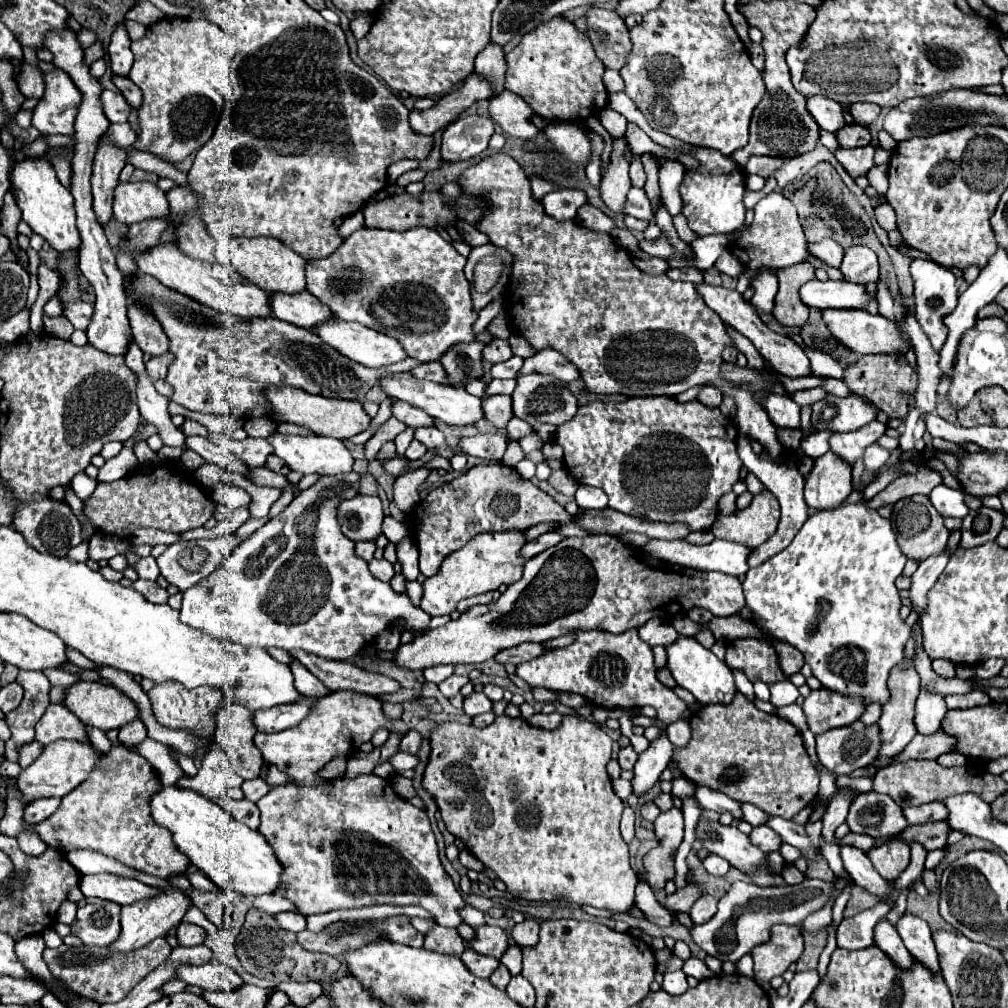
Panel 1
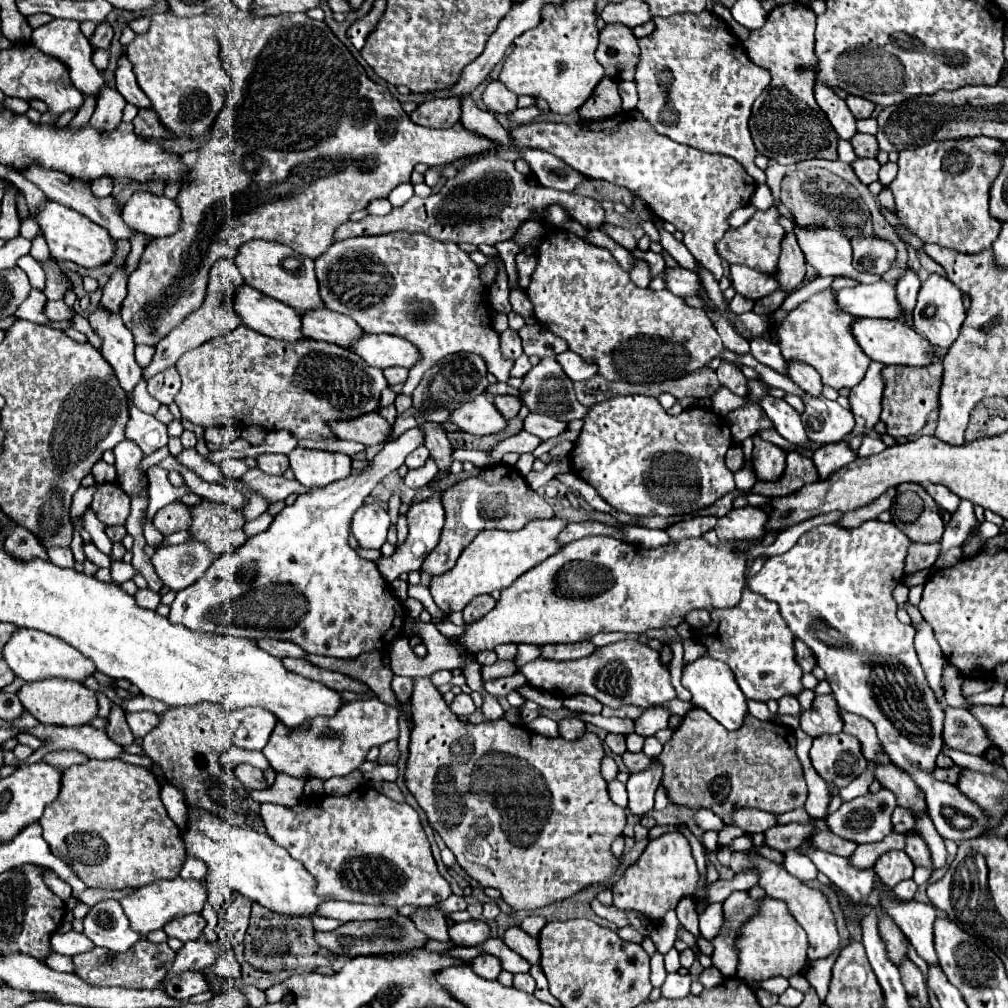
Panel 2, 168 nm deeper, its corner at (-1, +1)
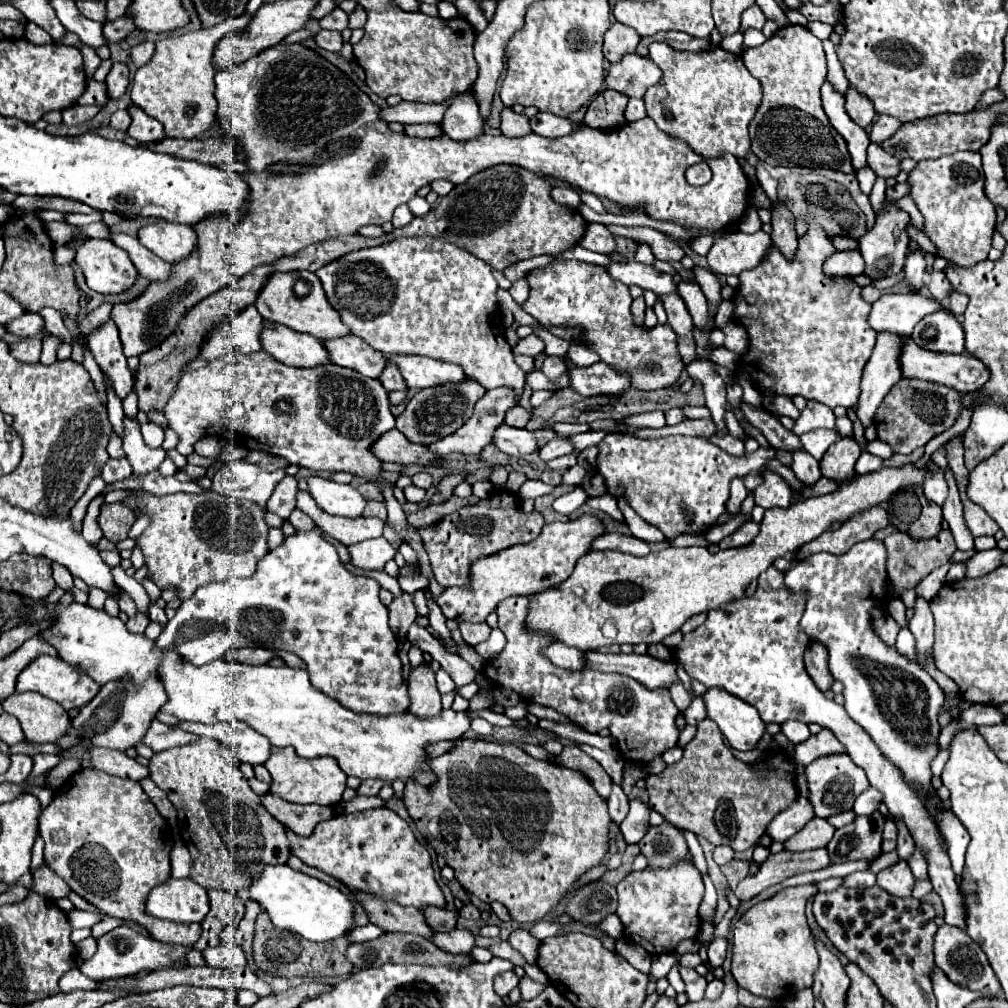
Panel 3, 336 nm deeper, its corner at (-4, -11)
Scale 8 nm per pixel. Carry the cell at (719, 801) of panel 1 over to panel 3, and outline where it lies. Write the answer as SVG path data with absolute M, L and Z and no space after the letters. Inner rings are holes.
M800 796L790 808L780 812L776 816L776 820L772 820L772 824L768 824L766 834L774 842L784 842L790 836L794 836L798 830L802 830L810 818L814 818L812 804L804 796Z

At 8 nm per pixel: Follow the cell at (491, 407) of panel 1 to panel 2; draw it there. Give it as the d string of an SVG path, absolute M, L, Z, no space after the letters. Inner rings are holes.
M495 396L493 404L497 406L497 410L499 410L507 420L515 418L515 416L519 414L519 408L521 408L519 398L515 398L515 396Z

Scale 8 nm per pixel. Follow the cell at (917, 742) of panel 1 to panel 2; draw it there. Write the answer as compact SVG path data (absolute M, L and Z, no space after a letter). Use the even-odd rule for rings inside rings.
M945 708L945 746L953 746L967 754L983 756L991 746L987 730L965 708Z

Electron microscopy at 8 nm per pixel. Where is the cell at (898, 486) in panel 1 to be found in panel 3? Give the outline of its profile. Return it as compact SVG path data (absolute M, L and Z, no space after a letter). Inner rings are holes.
M874 506L868 512L862 512L862 514L854 516L852 520L844 522L840 528L828 530L822 536L818 536L816 540L804 544L798 552L798 558L816 554L816 552L844 554L844 552L848 552L848 548L852 548L854 544L858 544L862 540L868 540L870 536L874 536L876 530L886 528L888 524L890 524L888 510L884 506Z

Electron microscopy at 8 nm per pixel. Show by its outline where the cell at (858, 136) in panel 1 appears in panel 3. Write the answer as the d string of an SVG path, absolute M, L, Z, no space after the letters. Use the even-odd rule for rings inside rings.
M878 144L868 146L868 166L874 170L876 176L882 176L882 178L896 176L900 172L900 160L884 152Z

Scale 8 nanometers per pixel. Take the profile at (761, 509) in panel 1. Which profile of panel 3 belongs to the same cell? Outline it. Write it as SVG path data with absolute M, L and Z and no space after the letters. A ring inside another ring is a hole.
M748 520L744 522L732 536L726 536L718 546L720 548L738 548L738 546L744 546L744 544L750 544L754 538L756 538L756 532L760 530L760 524Z

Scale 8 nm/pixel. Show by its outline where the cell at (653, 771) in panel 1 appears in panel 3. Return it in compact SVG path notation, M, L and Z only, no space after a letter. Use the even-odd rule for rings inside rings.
M632 798L630 800L630 812L624 818L624 822L620 824L620 830L624 834L624 840L628 844L636 844L642 840L642 836L646 834L648 826L650 826L650 808L646 802L642 802L640 798Z

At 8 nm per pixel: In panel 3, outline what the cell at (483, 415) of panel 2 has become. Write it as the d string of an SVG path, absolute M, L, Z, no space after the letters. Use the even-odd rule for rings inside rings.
M500 424L500 428L496 428L492 444L508 456L524 456L536 450L536 438L532 432L524 428L512 428L508 424Z

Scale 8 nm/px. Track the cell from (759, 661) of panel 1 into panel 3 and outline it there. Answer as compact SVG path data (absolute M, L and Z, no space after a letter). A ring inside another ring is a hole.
M770 566L760 574L754 596L746 596L744 600L736 600L708 612L702 626L684 634L684 640L676 646L674 654L692 678L700 680L706 688L720 686L752 704L764 722L782 724L786 720L800 720L806 724L816 722L822 728L832 730L844 744L846 754L866 772L870 786L882 794L892 818L900 816L912 832L914 842L922 848L928 860L930 882L944 902L946 924L964 928L964 898L960 896L956 874L950 868L950 858L944 852L934 816L926 808L924 800L920 800L920 796L904 782L902 772L888 762L876 744L872 744L872 738L860 730L860 724L854 724L840 704L828 700L806 674L802 654L808 646L808 636L798 630L798 622L804 612L804 598L790 594L788 588L784 588L782 578L782 572Z

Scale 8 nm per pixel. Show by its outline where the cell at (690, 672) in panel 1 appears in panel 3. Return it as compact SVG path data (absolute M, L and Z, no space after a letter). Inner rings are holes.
M708 688L702 694L708 718L716 722L728 744L736 750L752 750L764 734L764 722L756 708L736 700L724 688Z

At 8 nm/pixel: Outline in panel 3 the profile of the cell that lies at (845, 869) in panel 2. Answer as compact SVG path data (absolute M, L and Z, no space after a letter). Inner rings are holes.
M870 870L854 872L854 874L848 874L846 878L842 878L844 888L872 888L874 884L876 884L876 876Z

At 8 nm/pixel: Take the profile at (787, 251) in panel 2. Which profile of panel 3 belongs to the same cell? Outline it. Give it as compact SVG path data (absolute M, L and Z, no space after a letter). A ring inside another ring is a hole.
M774 202L772 210L772 240L784 258L790 260L796 256L798 236L794 232L794 216L780 202Z

